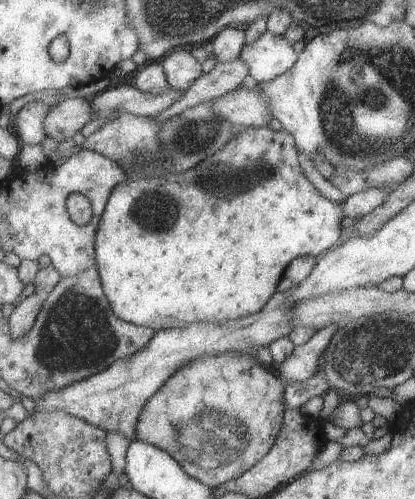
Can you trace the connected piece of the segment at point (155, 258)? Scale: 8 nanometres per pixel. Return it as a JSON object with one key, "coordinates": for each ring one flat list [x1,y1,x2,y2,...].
{"coordinates":[[250,126,239,128,235,136,232,136,216,154,204,158,202,162,182,173,170,173,162,177,150,177,142,179,129,179,123,184,118,184,110,194,104,213,102,214,99,229,96,234,95,252,96,263,104,296,108,298,110,308,120,320,126,323,152,328,155,332,162,329,186,328,193,323,222,323,246,318,256,314,266,306,268,300,277,293,277,287,283,279,286,268,292,260,300,256,314,256,318,258,327,252,342,234,341,222,345,217,361,220,366,214,370,214,374,208,378,208,393,192,393,188,372,188,366,192,360,192,348,196,342,203,332,202,323,196,306,178,300,162,299,151,294,143,294,136,285,129,272,130,268,126]]}

